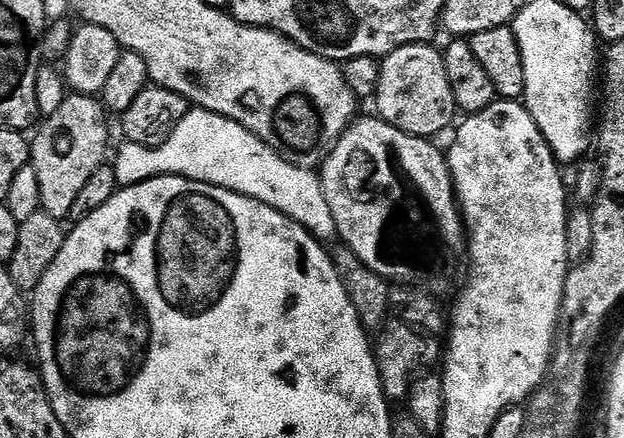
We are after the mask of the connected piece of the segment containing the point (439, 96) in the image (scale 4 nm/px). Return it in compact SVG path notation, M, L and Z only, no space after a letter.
M410 43L384 55L379 68L381 77L377 81L377 93L373 96L378 118L407 135L416 135L418 139L436 137L456 122L453 89L449 89L443 52L438 46L435 48L435 45Z

